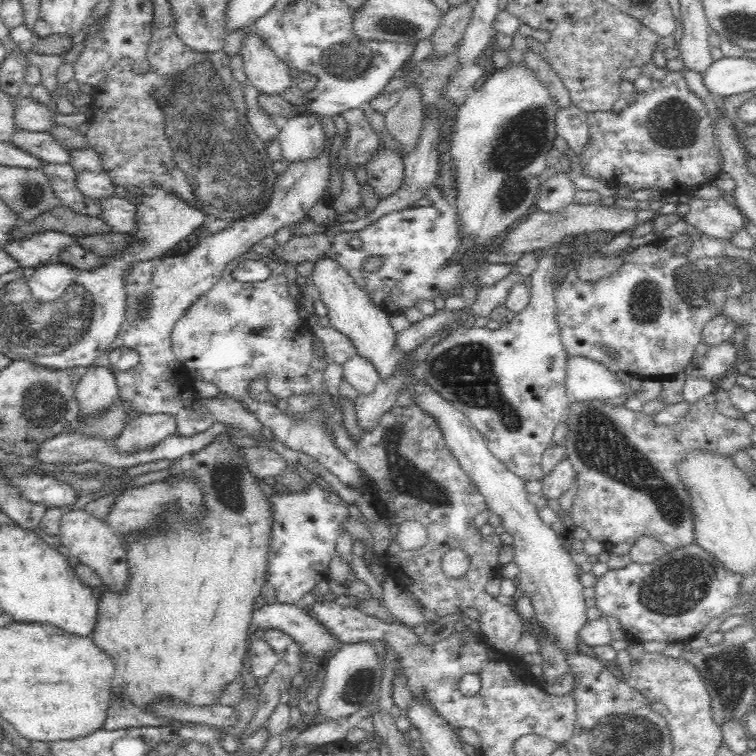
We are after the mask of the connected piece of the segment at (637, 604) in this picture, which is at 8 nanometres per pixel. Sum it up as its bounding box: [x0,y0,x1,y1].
[595,542,750,642]

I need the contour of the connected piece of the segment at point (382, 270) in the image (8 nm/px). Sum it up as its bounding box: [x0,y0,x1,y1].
[326,176,466,316]

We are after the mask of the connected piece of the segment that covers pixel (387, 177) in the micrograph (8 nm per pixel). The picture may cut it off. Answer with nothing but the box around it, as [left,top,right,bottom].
[366,148,407,200]

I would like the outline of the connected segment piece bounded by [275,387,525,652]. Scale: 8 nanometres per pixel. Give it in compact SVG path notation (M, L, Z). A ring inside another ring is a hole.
M328 387L276 399L275 405L288 419L292 419L292 423L322 413L320 421L324 423L324 432L332 439L336 450L366 472L368 492L373 495L381 517L392 526L392 539L384 555L390 556L388 560L392 560L402 572L397 582L404 584L406 591L416 596L422 610L428 608L439 617L459 611L476 614L480 619L480 632L487 643L498 651L512 652L523 632L525 620L514 604L500 604L485 589L490 577L499 574L498 555L503 544L496 533L482 535L474 524L474 517L487 509L485 498L460 467L455 453L447 447L439 420L419 401L406 408L396 404L384 412L372 428L362 429L358 442L354 442L344 427L342 414L331 403ZM406 521L418 521L424 525L427 532L424 546L404 550L399 545L396 539L399 526ZM452 549L464 551L470 559L468 572L458 578L447 577L441 569L444 553Z

